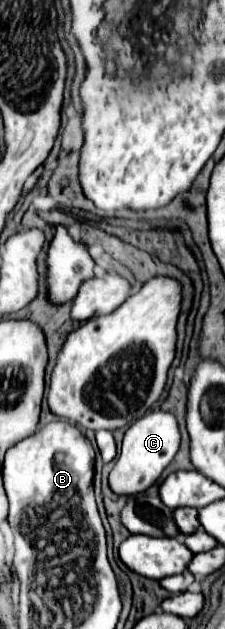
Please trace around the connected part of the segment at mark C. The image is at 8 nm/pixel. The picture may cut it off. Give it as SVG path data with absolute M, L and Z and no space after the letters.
M165 410L147 412L145 416L135 420L135 424L131 424L129 430L125 432L119 460L115 462L109 474L111 490L115 494L137 494L147 490L171 464L171 460L179 452L179 446L181 446L181 432L175 414Z

